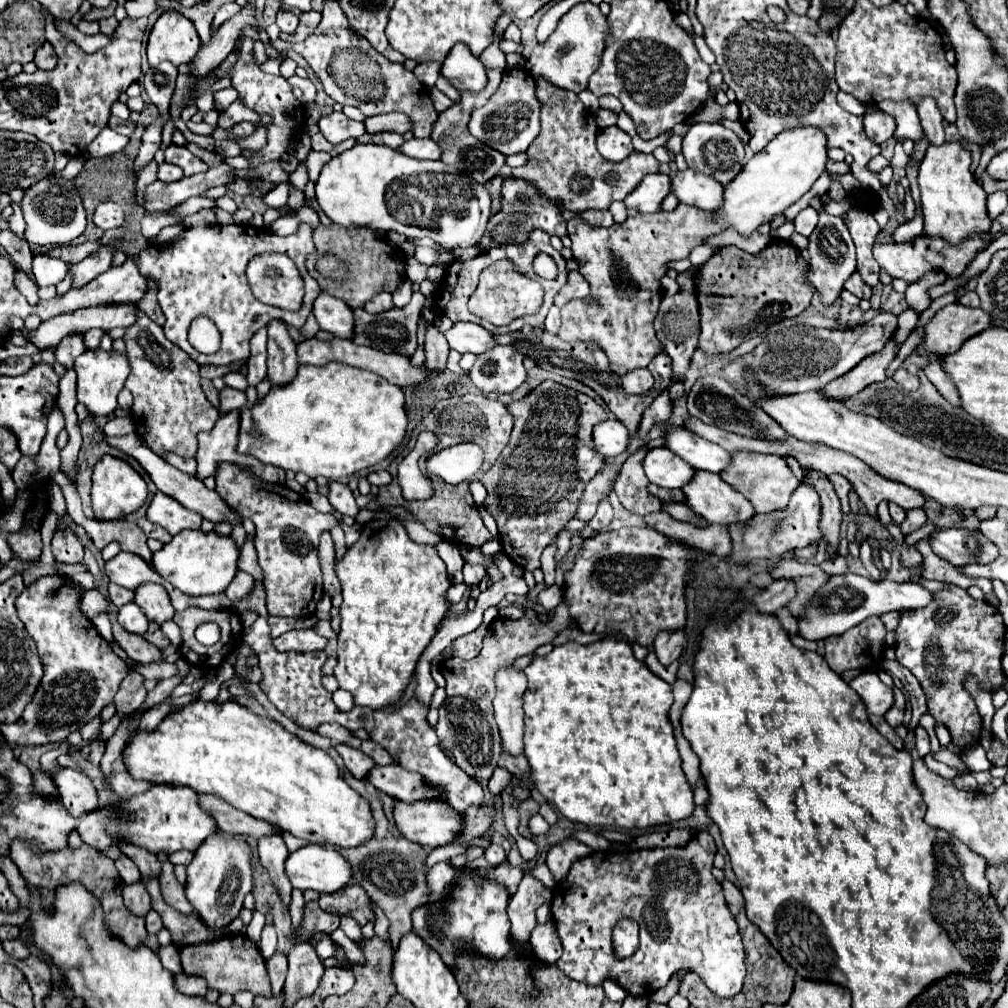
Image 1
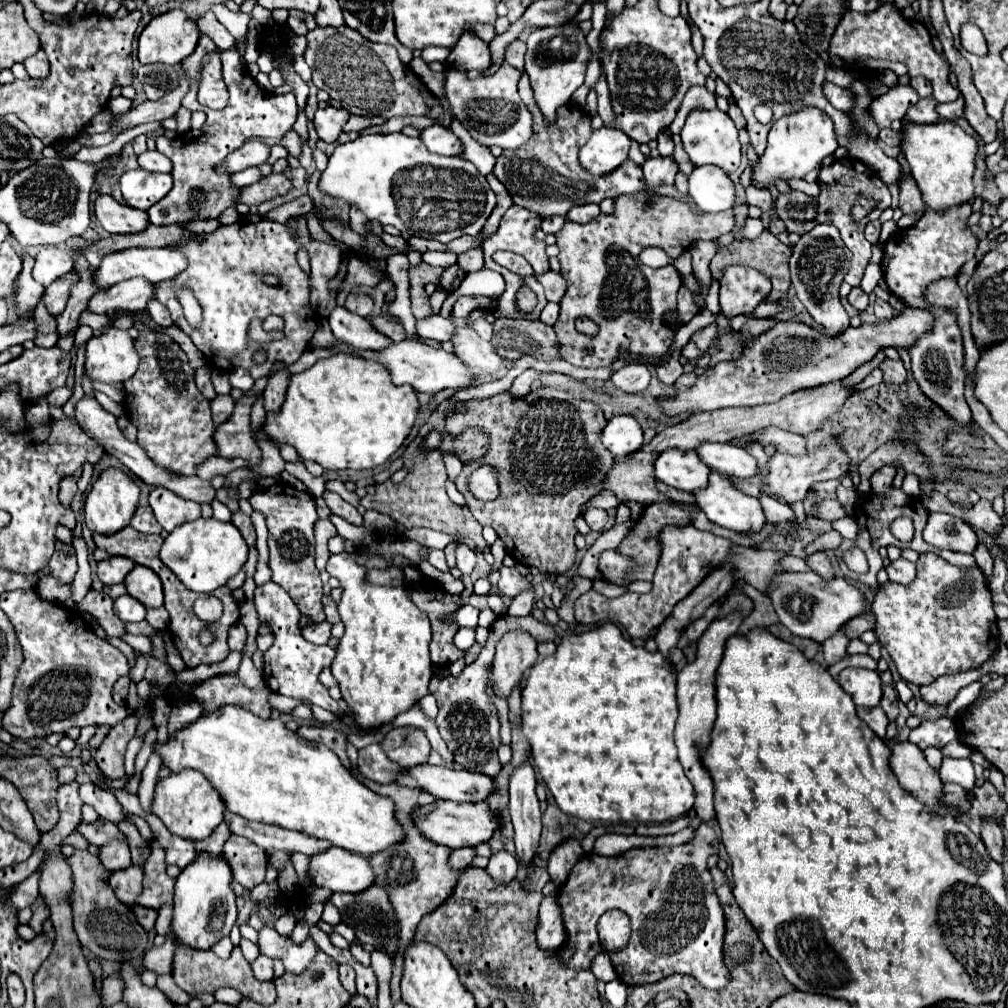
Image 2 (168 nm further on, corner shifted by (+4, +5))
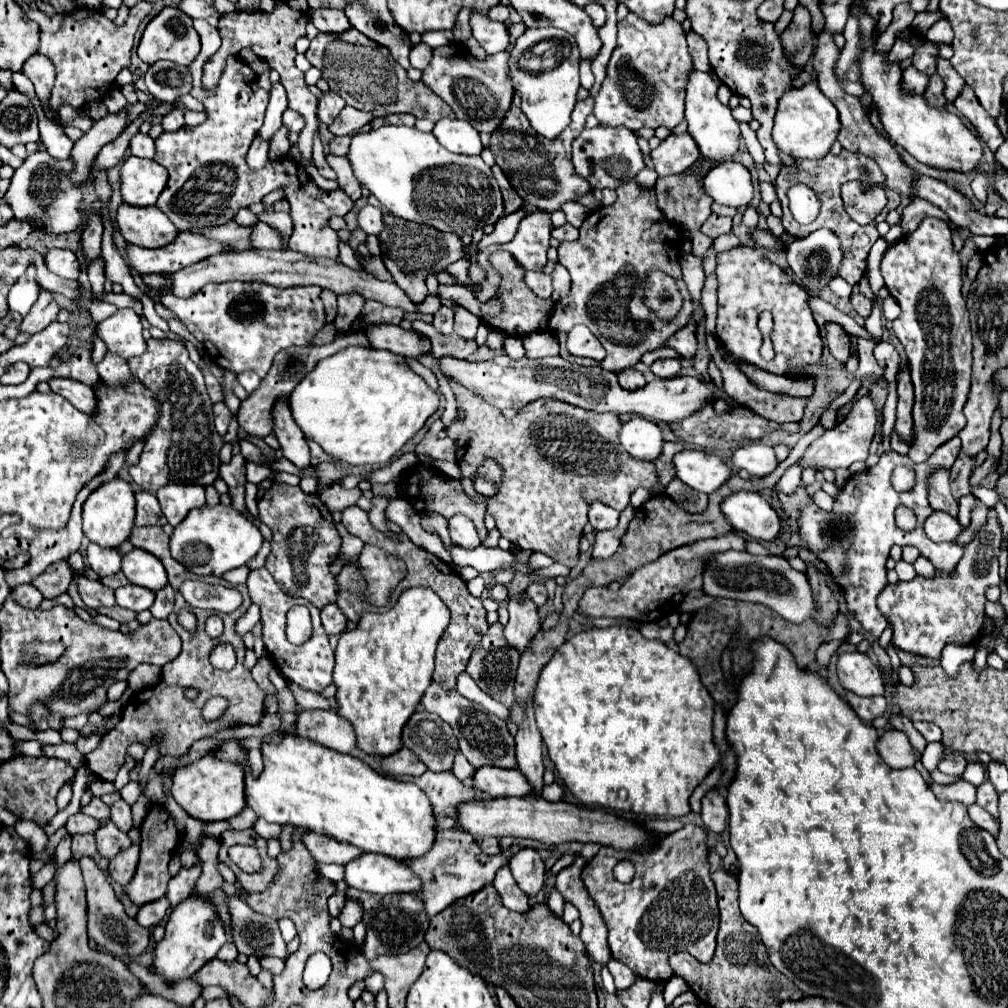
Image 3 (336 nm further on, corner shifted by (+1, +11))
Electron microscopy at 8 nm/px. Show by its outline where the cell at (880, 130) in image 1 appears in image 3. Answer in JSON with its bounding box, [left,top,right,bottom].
[902,66,928,94]

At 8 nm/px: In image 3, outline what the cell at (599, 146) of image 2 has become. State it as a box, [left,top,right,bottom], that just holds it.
[572,126,646,190]

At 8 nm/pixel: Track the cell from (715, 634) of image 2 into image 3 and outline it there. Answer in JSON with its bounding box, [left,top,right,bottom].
[702,790,728,834]

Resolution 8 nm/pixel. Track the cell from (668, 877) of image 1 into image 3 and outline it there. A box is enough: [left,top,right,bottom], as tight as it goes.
[582,824,720,982]

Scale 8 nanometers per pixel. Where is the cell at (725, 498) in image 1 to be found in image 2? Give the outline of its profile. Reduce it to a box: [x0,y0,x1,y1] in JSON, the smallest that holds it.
[693,472,765,532]

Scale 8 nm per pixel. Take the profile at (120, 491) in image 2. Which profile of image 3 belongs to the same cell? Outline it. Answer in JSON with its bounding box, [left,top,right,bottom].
[82,478,134,548]

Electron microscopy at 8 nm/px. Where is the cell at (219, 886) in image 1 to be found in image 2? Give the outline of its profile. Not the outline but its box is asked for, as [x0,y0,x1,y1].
[171,852,237,948]

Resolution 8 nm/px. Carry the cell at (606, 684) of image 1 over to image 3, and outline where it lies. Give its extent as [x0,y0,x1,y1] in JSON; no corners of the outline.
[534,628,720,816]

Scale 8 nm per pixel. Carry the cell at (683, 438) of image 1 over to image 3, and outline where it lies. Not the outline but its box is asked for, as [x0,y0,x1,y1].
[732,442,780,478]

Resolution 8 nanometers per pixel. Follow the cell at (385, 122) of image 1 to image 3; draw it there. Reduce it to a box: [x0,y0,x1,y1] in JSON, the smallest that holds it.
[328,106,372,136]

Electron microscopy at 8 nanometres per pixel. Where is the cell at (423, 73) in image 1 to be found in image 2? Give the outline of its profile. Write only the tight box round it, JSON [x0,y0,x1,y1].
[421,46,449,64]

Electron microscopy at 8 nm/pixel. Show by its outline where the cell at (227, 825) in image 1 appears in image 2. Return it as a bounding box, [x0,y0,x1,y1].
[223,810,331,856]

